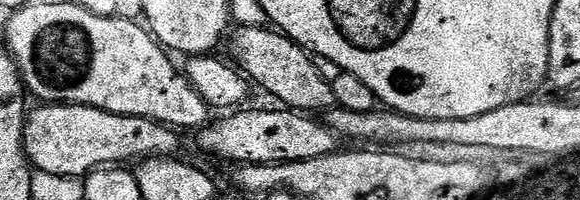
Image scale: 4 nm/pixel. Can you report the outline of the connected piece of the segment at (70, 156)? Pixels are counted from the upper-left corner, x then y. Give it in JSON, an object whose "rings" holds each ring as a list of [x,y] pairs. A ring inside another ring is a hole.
{"rings":[[[42,104],[37,108],[39,110],[31,109],[26,119],[26,154],[35,171],[43,170],[56,176],[85,179],[86,175],[103,166],[134,164],[147,158],[169,158],[179,153],[179,131],[161,122],[154,122],[151,118],[133,118],[91,106]]]}

